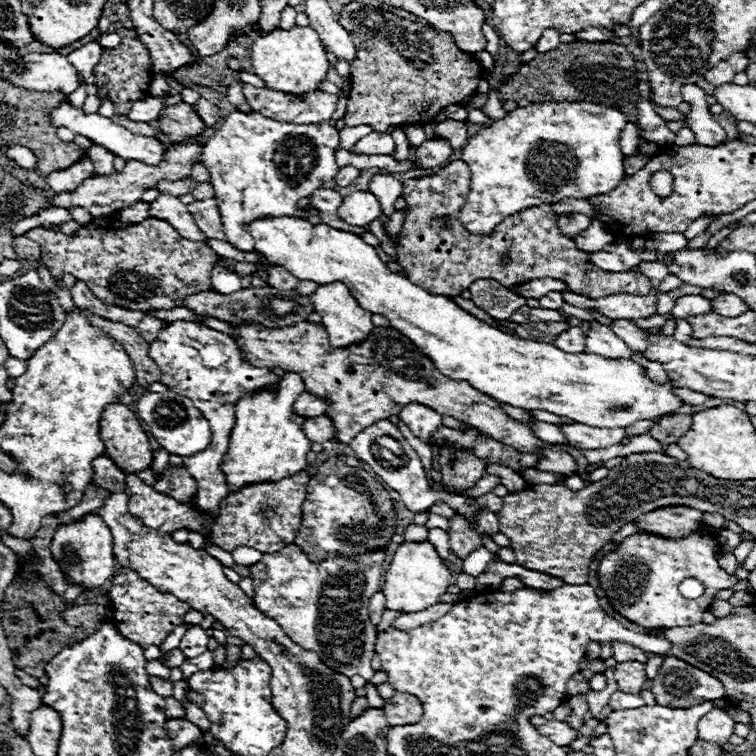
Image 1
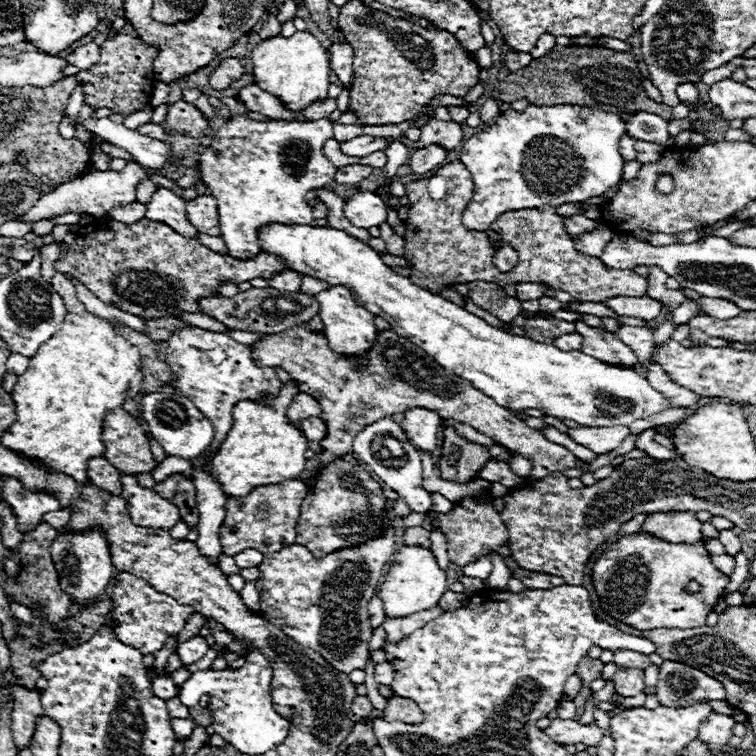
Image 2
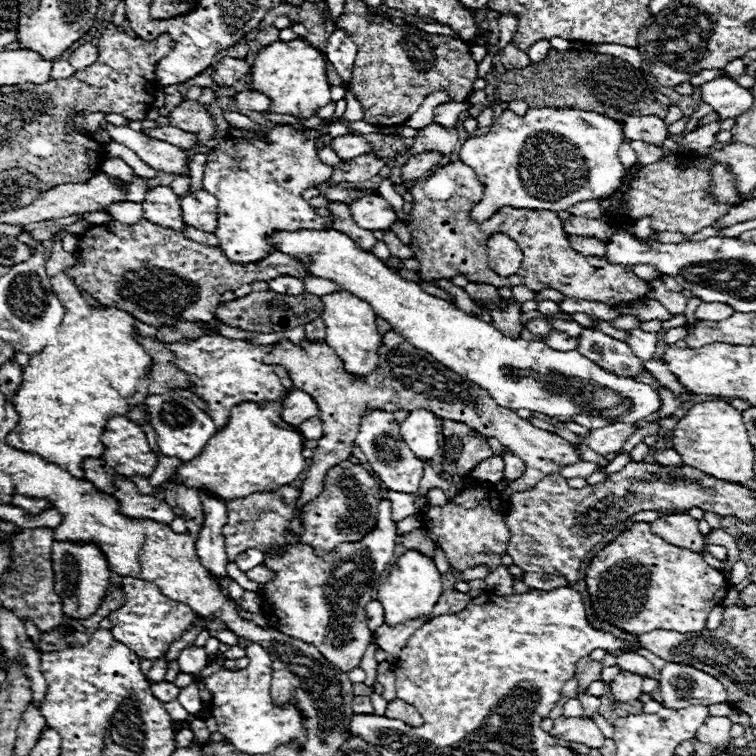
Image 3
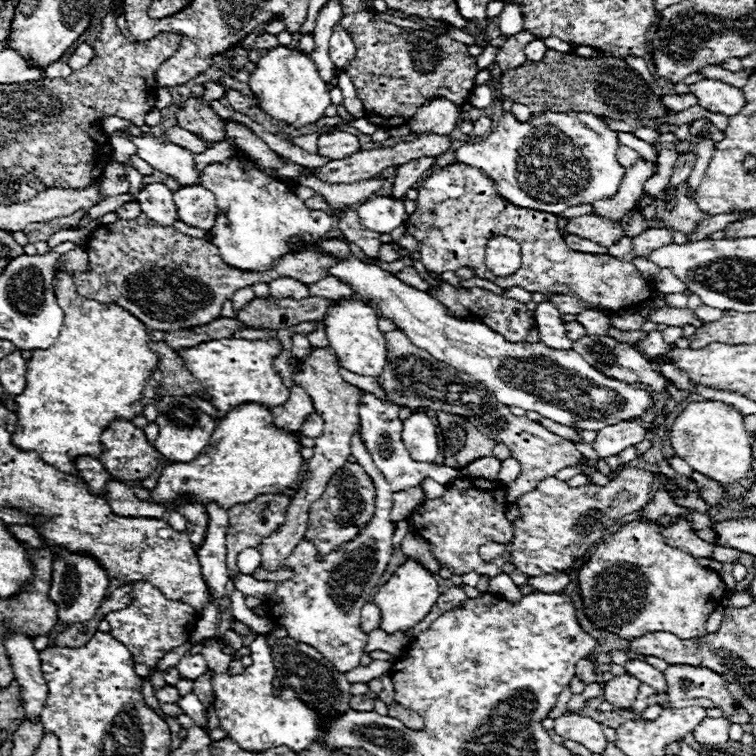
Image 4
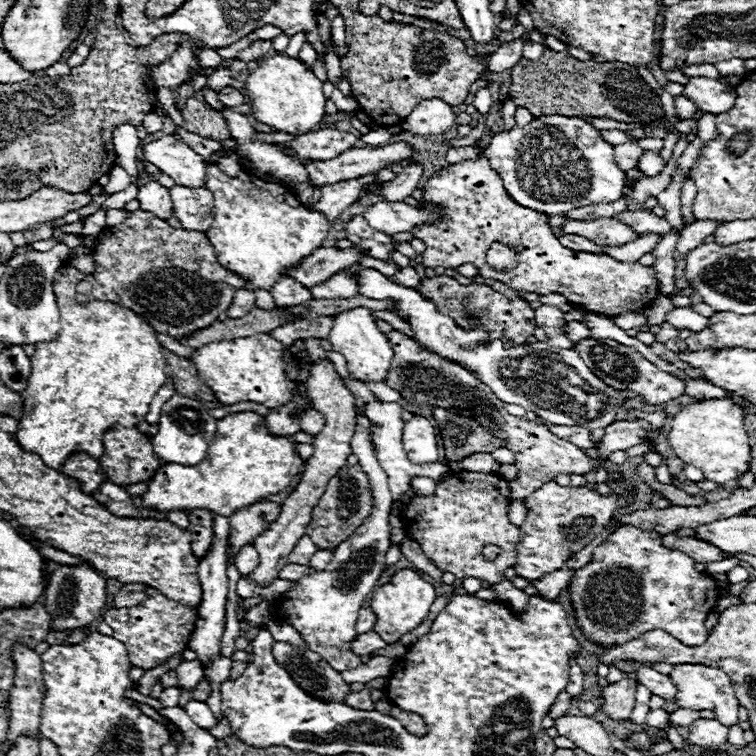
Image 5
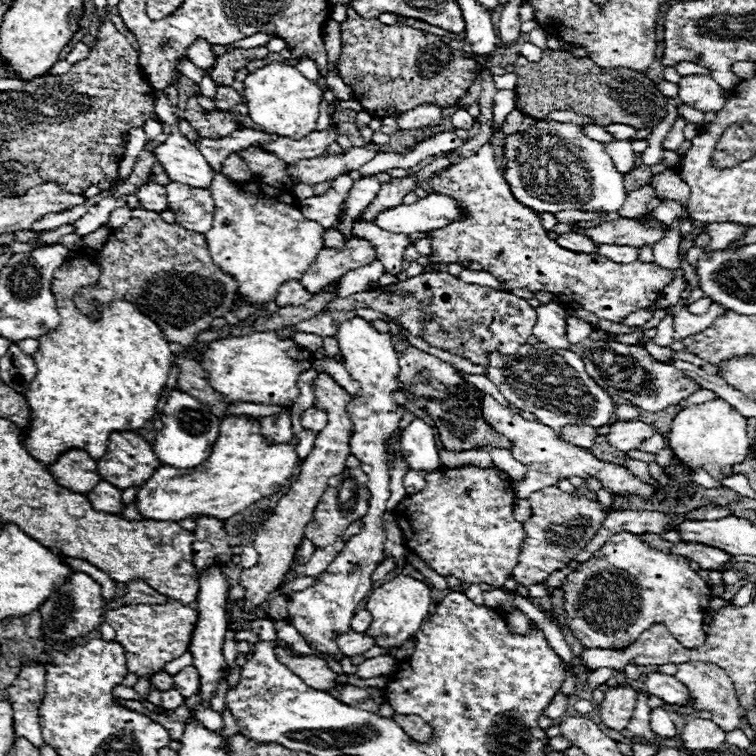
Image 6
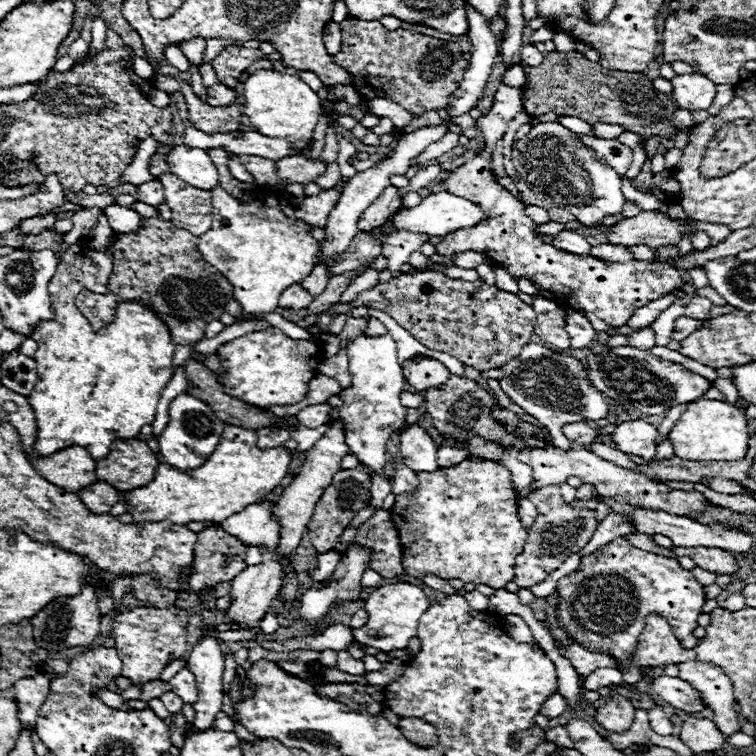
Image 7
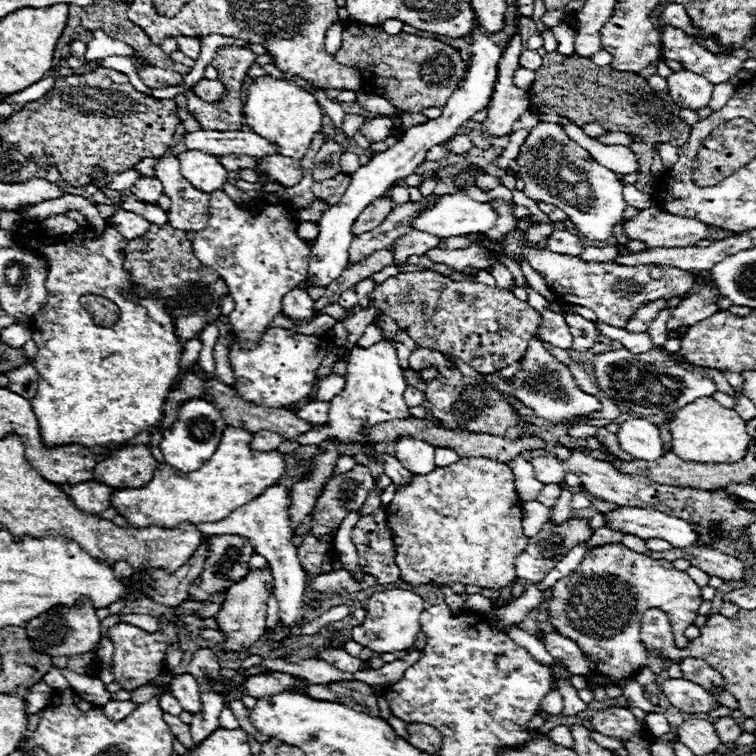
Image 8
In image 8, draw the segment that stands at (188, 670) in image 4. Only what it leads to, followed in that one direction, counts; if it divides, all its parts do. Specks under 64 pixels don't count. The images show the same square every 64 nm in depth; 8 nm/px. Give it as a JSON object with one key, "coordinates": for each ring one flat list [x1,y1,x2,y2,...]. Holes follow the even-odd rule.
{"coordinates":[[186,672,182,676,176,676,170,682,170,694,180,702,184,712,190,714,198,714,202,708,202,700,200,700,200,690,196,686,196,680]]}

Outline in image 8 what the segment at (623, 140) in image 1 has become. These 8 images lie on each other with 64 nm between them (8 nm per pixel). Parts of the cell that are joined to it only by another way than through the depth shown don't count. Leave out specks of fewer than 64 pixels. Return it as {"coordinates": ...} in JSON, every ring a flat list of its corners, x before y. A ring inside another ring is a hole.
{"coordinates":[[564,122,560,124,562,130,568,134,568,138,572,138,576,144,580,144,584,150,588,150,592,154,592,158,602,164,604,168,616,172,616,174,632,174,632,172,640,172,640,164,634,156,634,152,628,146,606,146,596,142,594,138,586,136,580,126]]}

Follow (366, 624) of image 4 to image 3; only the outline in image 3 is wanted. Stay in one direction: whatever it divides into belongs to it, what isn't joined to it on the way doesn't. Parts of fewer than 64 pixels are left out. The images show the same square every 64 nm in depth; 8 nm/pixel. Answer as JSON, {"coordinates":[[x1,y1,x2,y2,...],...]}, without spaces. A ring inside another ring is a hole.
{"coordinates":[[370,600,366,604,366,618,368,618,368,630,374,632,378,626,384,624,384,616,382,616,382,604,378,600]]}

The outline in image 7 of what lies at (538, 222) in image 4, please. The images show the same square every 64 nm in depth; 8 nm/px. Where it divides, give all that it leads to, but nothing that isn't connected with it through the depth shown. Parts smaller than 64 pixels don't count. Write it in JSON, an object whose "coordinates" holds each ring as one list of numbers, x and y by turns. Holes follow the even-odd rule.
{"coordinates":[[500,82,492,108,486,116,476,120,476,126,482,132,488,132,486,136,486,152,480,156,474,156,454,172,450,172,444,180,448,192,456,196,468,196,474,204,484,206,490,220,486,224,478,224,476,228,462,228,460,232,448,234,444,242,438,248,440,254,450,256,454,252,464,250,480,250,488,256,490,262,496,262,498,266,504,266,514,278,518,276,534,276,536,282,544,288,554,292,556,296,574,296,574,308,594,312,600,320,604,320,608,326,624,326,628,318,634,314,634,310,646,306,648,302,664,296,664,294,676,294,684,290,682,274,668,266,668,264,656,264,656,262,604,262,592,256,578,256,570,252,556,250,552,244,542,242,540,236,534,234,536,222,532,222,524,214,524,204,518,202,508,190,492,182,490,162,492,162,492,150,496,142,506,134,510,122,518,112,524,112,524,96,520,88,506,86]]}

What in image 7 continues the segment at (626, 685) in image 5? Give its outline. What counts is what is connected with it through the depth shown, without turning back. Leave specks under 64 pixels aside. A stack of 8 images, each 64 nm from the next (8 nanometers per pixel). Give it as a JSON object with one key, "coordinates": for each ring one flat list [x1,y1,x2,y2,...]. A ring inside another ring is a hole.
{"coordinates":[[614,694,612,700,608,700,602,708,596,710,596,722,606,732,616,732,616,734,626,732,634,722,632,700,626,700,622,696]]}

